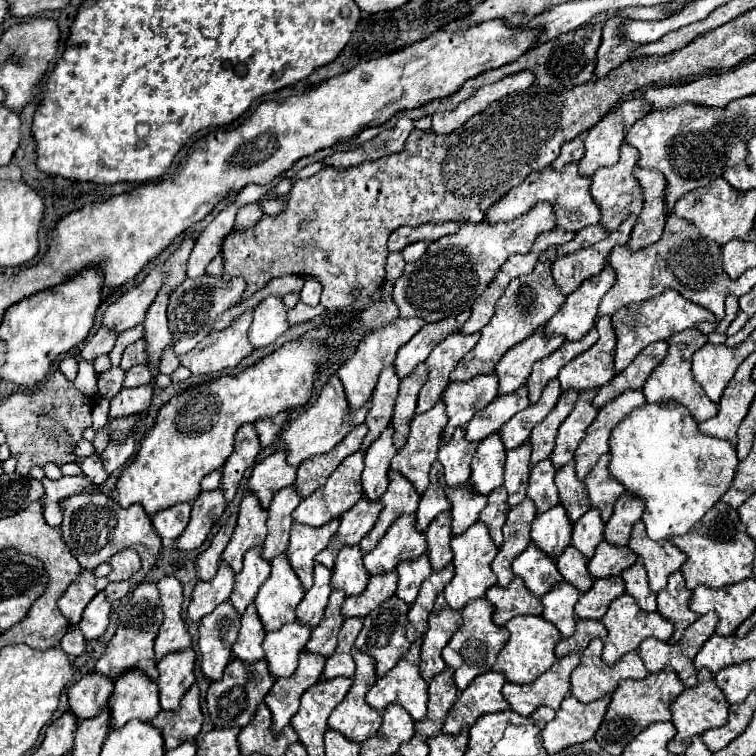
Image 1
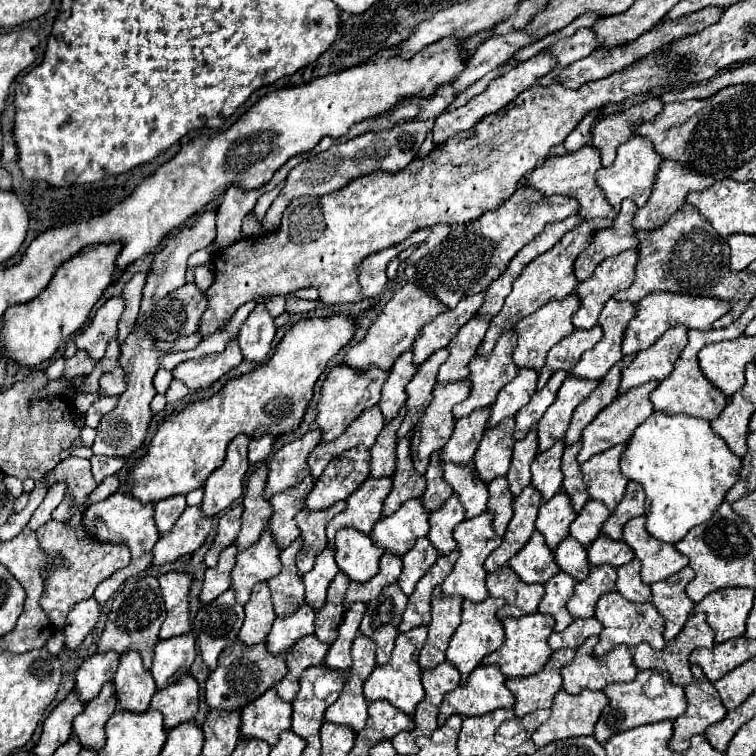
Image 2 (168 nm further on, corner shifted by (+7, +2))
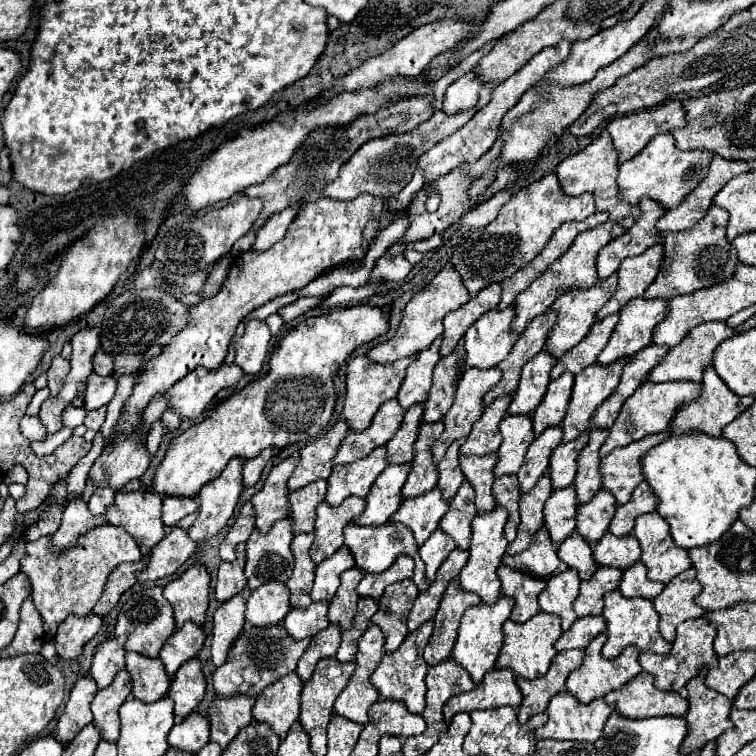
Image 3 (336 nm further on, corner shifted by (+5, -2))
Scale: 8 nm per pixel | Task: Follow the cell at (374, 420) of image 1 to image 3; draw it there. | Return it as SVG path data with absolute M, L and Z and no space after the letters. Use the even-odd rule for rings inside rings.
M437 338L427 350L421 350L415 354L415 360L407 368L407 376L399 388L397 402L403 410L409 410L413 404L421 404L427 398L427 392L431 388L431 372L433 366L439 362L437 348L441 344L441 338Z

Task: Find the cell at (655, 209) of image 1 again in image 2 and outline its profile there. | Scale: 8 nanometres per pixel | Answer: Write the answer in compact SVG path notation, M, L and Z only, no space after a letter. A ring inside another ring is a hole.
M665 160L661 164L661 168L659 168L659 174L657 174L657 180L655 180L655 186L653 186L653 194L651 194L647 206L643 206L643 208L637 210L633 226L637 230L655 230L655 228L663 226L685 204L685 198L687 198L689 192L705 190L711 182L719 182L719 180L727 178L731 172L733 170L717 172L717 174L695 174L695 170L687 170L687 166L679 166L679 162Z

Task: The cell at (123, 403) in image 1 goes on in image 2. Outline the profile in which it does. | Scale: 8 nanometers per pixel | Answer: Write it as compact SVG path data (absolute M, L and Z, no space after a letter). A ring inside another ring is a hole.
M107 396L107 398L99 398L99 400L95 400L93 406L87 410L85 424L87 424L89 428L97 428L99 420L115 408L115 402L117 402L117 400L119 400L117 396Z

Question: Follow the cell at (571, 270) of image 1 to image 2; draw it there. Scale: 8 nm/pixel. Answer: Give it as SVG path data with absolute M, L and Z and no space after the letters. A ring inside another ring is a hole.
M627 198L621 204L619 218L613 222L613 226L599 230L593 236L591 244L583 250L583 254L575 262L575 276L579 280L589 280L593 276L595 268L603 260L611 258L611 256L615 256L627 248L637 248L639 240L635 238L635 228L631 226L635 210L637 210L637 206Z

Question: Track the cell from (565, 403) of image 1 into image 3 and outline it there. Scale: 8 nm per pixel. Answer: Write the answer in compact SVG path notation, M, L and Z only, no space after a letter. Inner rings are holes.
M625 358L617 360L613 366L591 364L575 376L571 402L561 422L563 428L561 444L567 444L569 440L585 432L585 426L589 424L589 414L593 414L593 410L597 410L597 406L605 398L609 398L611 390L617 386L621 366L625 366Z

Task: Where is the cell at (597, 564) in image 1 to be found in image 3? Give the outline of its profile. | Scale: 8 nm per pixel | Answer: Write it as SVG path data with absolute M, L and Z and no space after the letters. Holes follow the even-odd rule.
M605 534L595 546L593 546L593 558L599 566L613 566L619 570L627 570L641 558L639 542L633 534L629 536L613 536Z

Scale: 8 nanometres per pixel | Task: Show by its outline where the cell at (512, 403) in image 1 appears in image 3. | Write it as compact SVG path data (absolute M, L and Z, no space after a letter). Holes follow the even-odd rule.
M539 352L537 356L533 356L521 370L521 380L519 380L519 386L517 390L513 392L513 400L507 408L507 414L509 416L515 416L515 414L531 414L545 390L547 390L547 384L549 384L549 372L551 372L551 366L555 364L555 358L549 358L549 354L545 352Z

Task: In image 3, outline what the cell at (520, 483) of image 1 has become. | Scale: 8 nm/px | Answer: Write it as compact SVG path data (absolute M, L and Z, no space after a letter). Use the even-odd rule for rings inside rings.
M559 426L547 428L541 436L537 436L537 438L531 442L531 446L527 448L523 466L521 466L521 470L517 472L521 492L529 492L529 490L537 484L537 480L545 474L545 470L549 468L551 452L553 452L559 444L561 444L561 428L559 428Z

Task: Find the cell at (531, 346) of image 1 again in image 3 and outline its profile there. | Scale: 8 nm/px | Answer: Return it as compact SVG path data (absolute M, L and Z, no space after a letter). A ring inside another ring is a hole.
M617 274L609 276L605 282L597 282L589 290L571 290L571 292L561 294L553 302L553 306L549 306L549 312L557 312L557 320L555 320L555 326L551 328L551 332L549 332L549 336L545 340L543 350L547 354L551 354L553 358L561 358L569 348L579 344L587 336L591 324L595 322L595 312L613 296L615 284L617 284Z

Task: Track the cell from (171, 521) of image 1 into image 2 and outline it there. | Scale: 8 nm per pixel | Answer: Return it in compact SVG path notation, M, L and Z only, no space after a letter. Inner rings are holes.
M171 496L167 500L159 500L155 504L155 522L159 532L165 534L167 530L171 530L185 508L187 508L185 496Z

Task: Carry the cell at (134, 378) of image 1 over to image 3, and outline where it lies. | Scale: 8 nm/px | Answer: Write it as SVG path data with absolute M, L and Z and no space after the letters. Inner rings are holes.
M91 374L85 388L85 408L95 410L99 406L109 404L111 398L115 396L115 390L117 390L117 378Z

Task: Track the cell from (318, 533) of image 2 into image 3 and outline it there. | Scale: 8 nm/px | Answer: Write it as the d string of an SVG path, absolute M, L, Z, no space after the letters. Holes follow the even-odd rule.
M349 496L341 506L329 506L321 502L317 506L315 520L315 540L311 546L311 560L319 564L323 558L331 556L335 550L343 546L343 528L351 522L351 518L359 516L365 508L365 500L357 496Z

